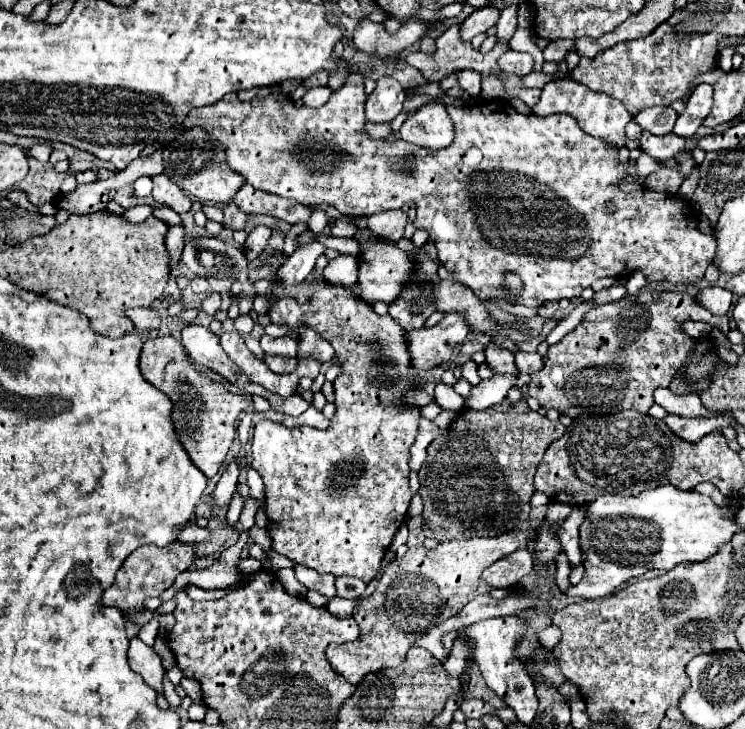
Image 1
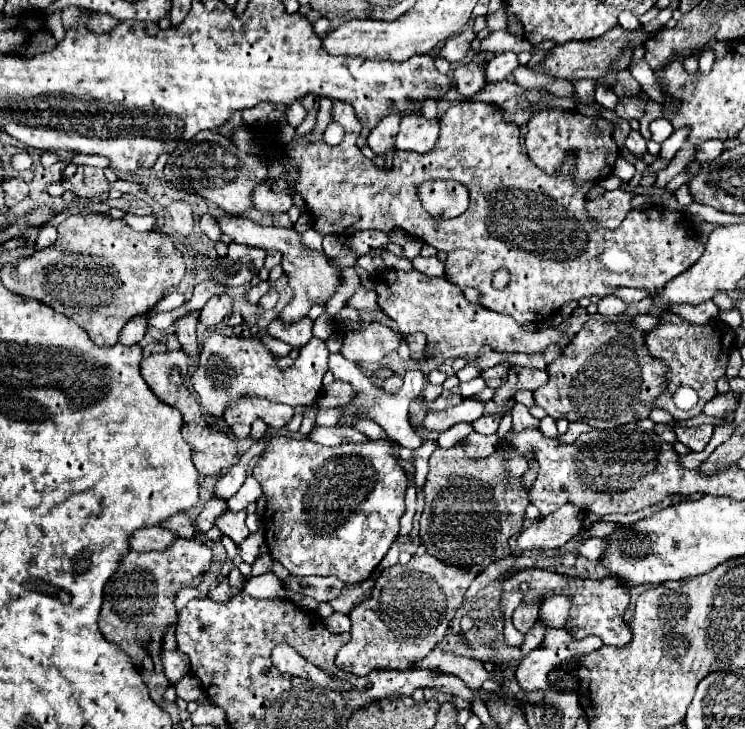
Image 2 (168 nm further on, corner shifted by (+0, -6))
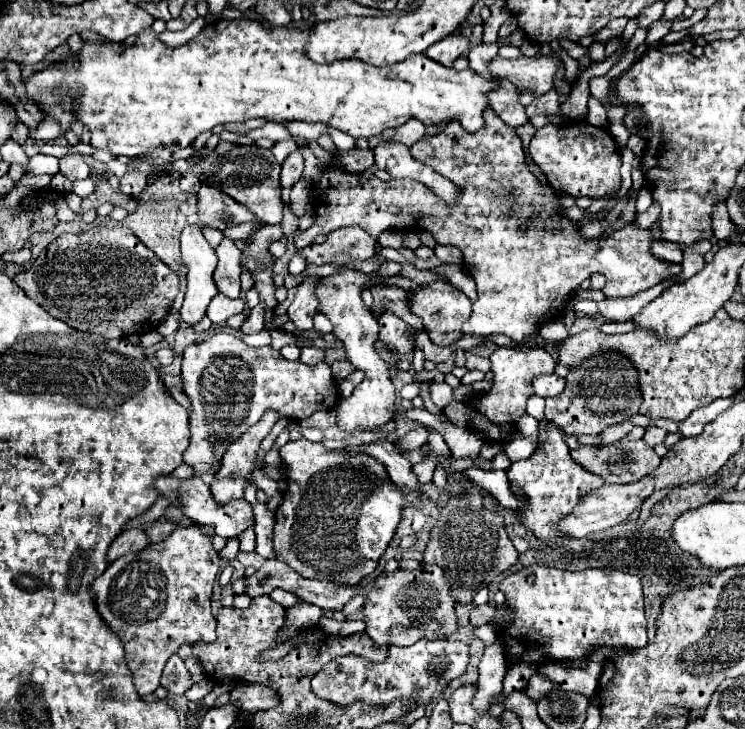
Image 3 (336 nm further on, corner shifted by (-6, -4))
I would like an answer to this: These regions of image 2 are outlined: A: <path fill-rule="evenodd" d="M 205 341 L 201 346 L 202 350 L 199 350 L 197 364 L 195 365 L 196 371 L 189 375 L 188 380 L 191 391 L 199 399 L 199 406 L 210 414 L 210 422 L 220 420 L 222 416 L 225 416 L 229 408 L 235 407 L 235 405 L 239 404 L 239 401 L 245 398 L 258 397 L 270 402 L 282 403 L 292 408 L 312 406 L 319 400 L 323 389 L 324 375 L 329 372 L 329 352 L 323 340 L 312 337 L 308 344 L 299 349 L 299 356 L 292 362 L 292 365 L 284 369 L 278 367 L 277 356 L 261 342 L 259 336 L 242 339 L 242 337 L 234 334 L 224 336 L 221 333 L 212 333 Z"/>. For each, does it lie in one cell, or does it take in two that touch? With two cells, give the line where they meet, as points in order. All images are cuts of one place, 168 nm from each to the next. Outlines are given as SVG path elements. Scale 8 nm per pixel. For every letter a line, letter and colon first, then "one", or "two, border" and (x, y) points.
A: one

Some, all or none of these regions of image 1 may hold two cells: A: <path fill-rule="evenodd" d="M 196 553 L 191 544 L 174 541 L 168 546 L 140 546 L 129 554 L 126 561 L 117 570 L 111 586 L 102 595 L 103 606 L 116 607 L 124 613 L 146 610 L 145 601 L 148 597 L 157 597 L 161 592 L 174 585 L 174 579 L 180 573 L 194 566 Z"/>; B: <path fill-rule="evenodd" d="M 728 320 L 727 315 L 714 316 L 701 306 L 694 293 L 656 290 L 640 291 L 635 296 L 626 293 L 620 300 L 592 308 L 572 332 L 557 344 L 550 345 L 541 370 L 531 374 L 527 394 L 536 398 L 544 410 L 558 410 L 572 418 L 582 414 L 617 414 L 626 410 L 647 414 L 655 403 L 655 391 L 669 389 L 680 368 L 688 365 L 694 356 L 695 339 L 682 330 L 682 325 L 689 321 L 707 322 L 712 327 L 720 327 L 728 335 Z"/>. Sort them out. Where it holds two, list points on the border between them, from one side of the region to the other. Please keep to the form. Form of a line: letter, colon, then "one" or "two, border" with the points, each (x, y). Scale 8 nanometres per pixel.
A: one
B: one

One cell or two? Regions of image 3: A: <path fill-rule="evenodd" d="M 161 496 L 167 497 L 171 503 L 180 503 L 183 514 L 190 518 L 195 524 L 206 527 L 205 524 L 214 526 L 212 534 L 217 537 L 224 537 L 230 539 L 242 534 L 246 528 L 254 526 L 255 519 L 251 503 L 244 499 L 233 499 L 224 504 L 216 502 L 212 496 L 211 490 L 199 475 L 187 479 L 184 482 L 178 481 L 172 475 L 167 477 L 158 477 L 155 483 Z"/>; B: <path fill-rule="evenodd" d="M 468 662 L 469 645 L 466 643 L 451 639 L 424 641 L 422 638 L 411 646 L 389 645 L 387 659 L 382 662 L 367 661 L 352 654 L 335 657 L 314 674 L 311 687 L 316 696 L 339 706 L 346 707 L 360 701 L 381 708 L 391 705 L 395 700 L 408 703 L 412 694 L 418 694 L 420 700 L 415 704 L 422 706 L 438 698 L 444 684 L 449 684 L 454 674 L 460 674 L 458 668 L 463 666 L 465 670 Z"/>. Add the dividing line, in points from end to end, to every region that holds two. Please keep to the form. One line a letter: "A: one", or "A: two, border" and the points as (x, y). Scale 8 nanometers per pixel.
A: one
B: one

